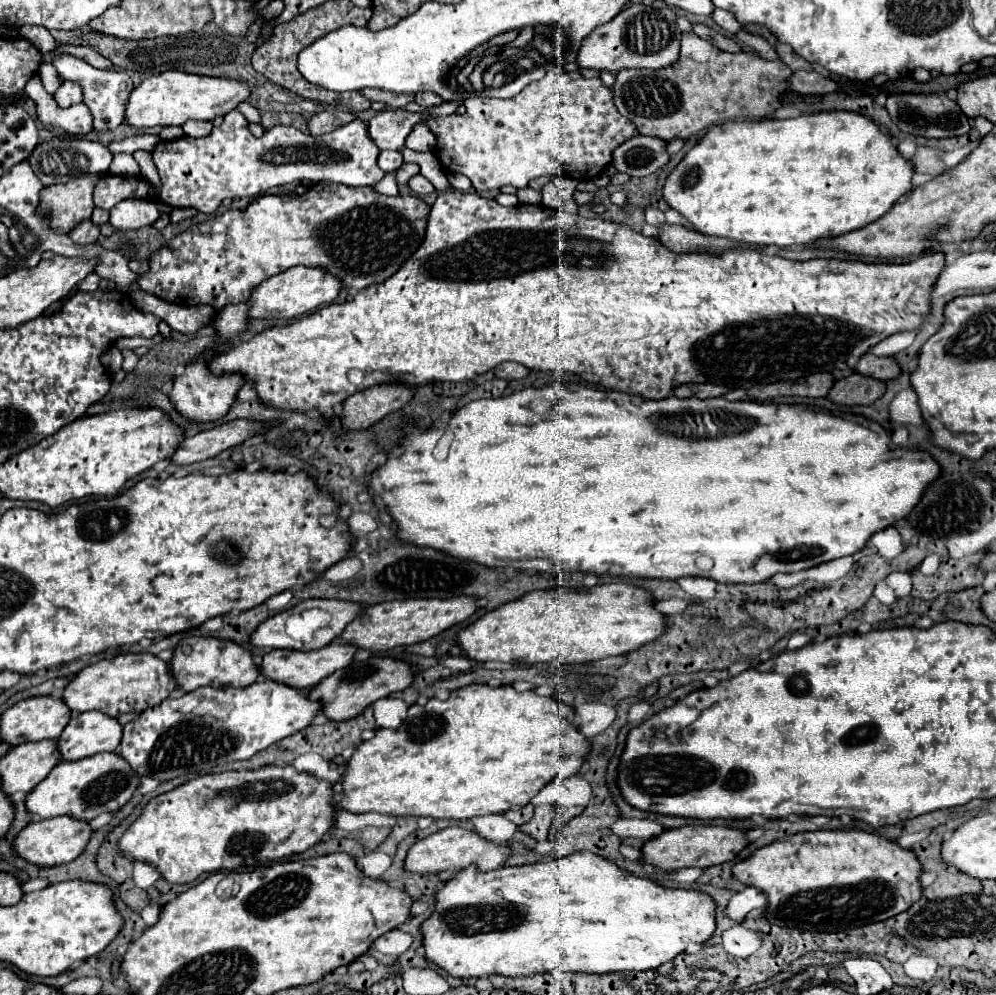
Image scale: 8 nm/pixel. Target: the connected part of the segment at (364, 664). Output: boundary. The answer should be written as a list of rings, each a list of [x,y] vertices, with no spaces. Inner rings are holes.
[[[370,657],[366,661],[356,661],[342,671],[336,671],[334,675],[326,677],[318,687],[314,687],[310,691],[310,699],[322,701],[324,709],[322,713],[328,715],[332,721],[346,721],[352,717],[358,717],[368,705],[372,705],[378,699],[384,699],[392,693],[404,691],[412,685],[414,681],[414,671],[412,665],[400,659],[392,659],[392,657]]]

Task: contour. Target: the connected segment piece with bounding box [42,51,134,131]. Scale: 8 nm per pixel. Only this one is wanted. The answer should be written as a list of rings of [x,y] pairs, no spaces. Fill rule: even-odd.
[[[58,51],[44,53],[42,63],[50,63],[58,71],[58,77],[62,81],[72,81],[72,83],[80,85],[82,95],[84,95],[84,103],[90,107],[90,111],[94,115],[94,131],[114,131],[118,125],[124,123],[126,103],[128,103],[128,97],[134,89],[132,79],[124,71],[116,71],[116,69],[102,71],[102,69],[88,65],[80,57],[74,57],[70,53],[58,53]]]

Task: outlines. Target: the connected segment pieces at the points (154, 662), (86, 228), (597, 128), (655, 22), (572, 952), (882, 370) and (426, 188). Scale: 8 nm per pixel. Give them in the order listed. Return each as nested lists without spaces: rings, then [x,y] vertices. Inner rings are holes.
[[[122,653],[84,667],[64,689],[64,703],[72,709],[72,713],[98,709],[110,717],[118,717],[124,713],[140,715],[148,707],[170,699],[176,689],[178,683],[168,661],[162,661],[152,653]]]
[[[90,219],[82,221],[76,231],[70,231],[70,239],[78,245],[88,245],[88,243],[96,243],[96,239],[100,237],[100,227],[94,225]]]
[[[562,69],[548,71],[540,81],[530,83],[512,99],[488,99],[470,97],[464,101],[464,115],[448,115],[426,119],[424,125],[436,135],[436,157],[442,169],[448,173],[462,173],[472,181],[476,191],[494,191],[504,185],[526,187],[530,179],[540,175],[566,175],[580,177],[584,181],[598,177],[610,163],[612,151],[630,137],[638,135],[638,129],[630,119],[618,115],[612,91],[600,79],[570,79]]]
[[[666,3],[656,5],[630,5],[618,19],[596,27],[592,35],[582,43],[578,53],[578,67],[580,69],[606,69],[618,73],[620,69],[660,69],[668,67],[678,59],[680,51],[680,35],[682,31],[676,25],[676,13]]]
[[[576,851],[572,855],[548,861],[532,863],[522,867],[498,867],[490,873],[482,873],[476,867],[462,869],[454,879],[436,893],[436,911],[428,921],[424,921],[424,949],[426,959],[448,971],[452,977],[488,977],[488,975],[534,975],[546,971],[582,971],[582,973],[614,973],[614,971],[646,971],[658,969],[662,963],[672,961],[676,955],[684,953],[692,943],[706,943],[716,929],[716,903],[710,895],[694,889],[670,889],[654,879],[642,879],[626,869],[620,869],[610,859],[600,857],[590,851]]]
[[[866,353],[856,363],[856,371],[882,381],[892,381],[902,375],[902,369],[894,357],[878,357],[874,353]]]
[[[414,175],[410,181],[408,181],[408,187],[412,189],[414,195],[428,195],[434,191],[434,185],[424,177],[424,175]]]

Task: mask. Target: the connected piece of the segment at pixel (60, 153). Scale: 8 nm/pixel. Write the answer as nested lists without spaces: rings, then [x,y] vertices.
[[[52,139],[46,143],[40,143],[32,155],[30,155],[30,167],[36,173],[36,177],[42,181],[42,185],[54,185],[54,183],[66,183],[72,177],[78,175],[94,175],[94,173],[106,173],[112,161],[112,155],[108,147],[104,147],[98,141],[88,139]]]

